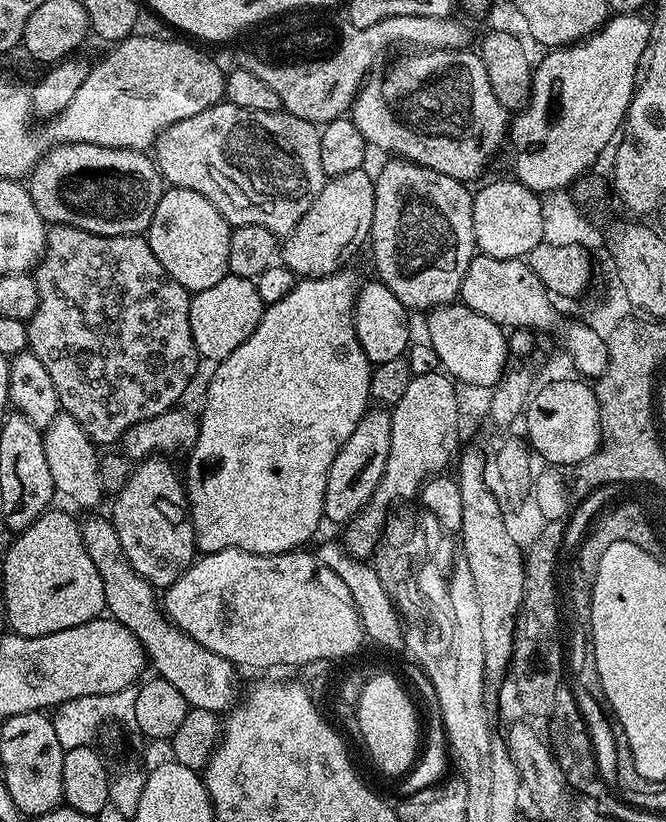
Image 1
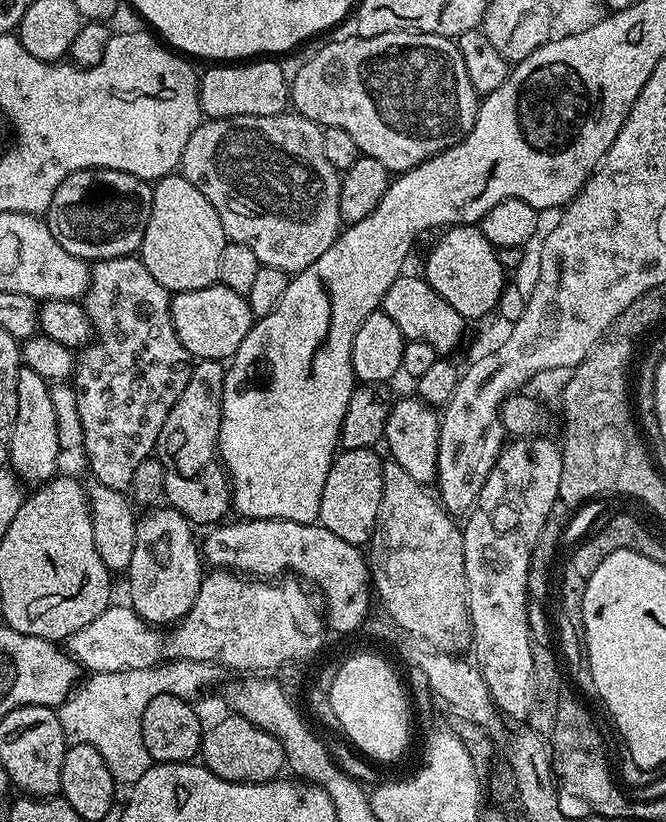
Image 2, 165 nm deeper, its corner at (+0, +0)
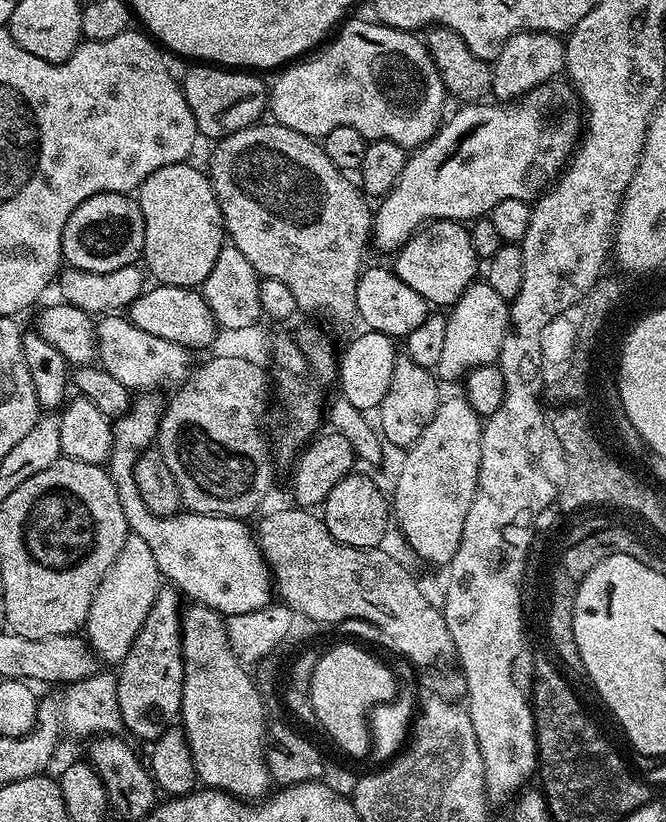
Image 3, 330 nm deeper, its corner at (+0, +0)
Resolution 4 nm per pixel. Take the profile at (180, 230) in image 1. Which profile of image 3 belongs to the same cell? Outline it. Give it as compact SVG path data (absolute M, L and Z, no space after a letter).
M185 162L162 166L162 170L154 170L154 174L150 174L146 182L140 184L138 199L144 219L142 260L146 265L147 275L151 279L153 276L153 281L170 286L199 289L210 270L214 270L214 262L218 262L218 254L226 246L226 233L211 179L201 169L200 173L190 165L191 163Z

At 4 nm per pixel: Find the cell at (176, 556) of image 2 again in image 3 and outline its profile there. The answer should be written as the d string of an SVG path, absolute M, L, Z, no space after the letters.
M171 586L161 587L154 598L154 606L150 614L146 614L146 622L142 622L142 630L134 638L126 658L118 665L120 674L115 677L117 686L118 710L126 732L147 742L156 741L162 733L177 723L182 706L182 690L184 689L184 655L180 641L180 617L182 615L181 597Z

